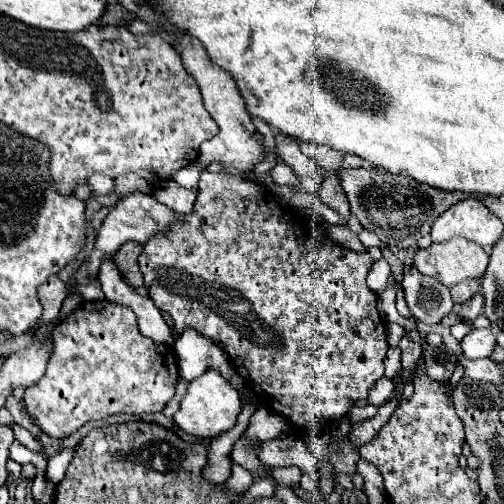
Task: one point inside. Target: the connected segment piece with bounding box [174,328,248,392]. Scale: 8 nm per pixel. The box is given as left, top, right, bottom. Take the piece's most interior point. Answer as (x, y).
(195, 352)

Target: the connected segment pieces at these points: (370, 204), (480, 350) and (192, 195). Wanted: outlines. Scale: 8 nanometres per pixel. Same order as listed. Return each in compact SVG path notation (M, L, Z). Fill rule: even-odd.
M356 168L356 170L342 170L340 172L342 188L348 196L350 210L358 216L360 224L374 232L384 244L398 246L398 248L414 248L416 242L430 232L432 222L448 210L452 204L474 196L466 192L446 192L440 188L432 188L410 178L400 178L388 174L380 168ZM410 196L410 198L406 198Z
M472 330L462 338L462 352L466 358L488 358L492 346L496 344L496 336L492 330Z
M170 184L170 186L164 186L164 188L156 188L152 192L162 204L174 208L176 212L192 212L192 206L196 202L196 190L188 190L188 188L182 188L178 184Z

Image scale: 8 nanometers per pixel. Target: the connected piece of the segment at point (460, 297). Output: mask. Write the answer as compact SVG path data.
M460 282L460 286L452 286L450 288L450 294L452 294L452 300L454 304L464 304L468 302L476 292L480 290L480 282Z

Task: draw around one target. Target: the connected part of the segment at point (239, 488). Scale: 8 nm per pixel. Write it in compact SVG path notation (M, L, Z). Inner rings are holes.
M232 460L232 476L226 481L225 487L237 493L246 492L253 484L252 475Z

